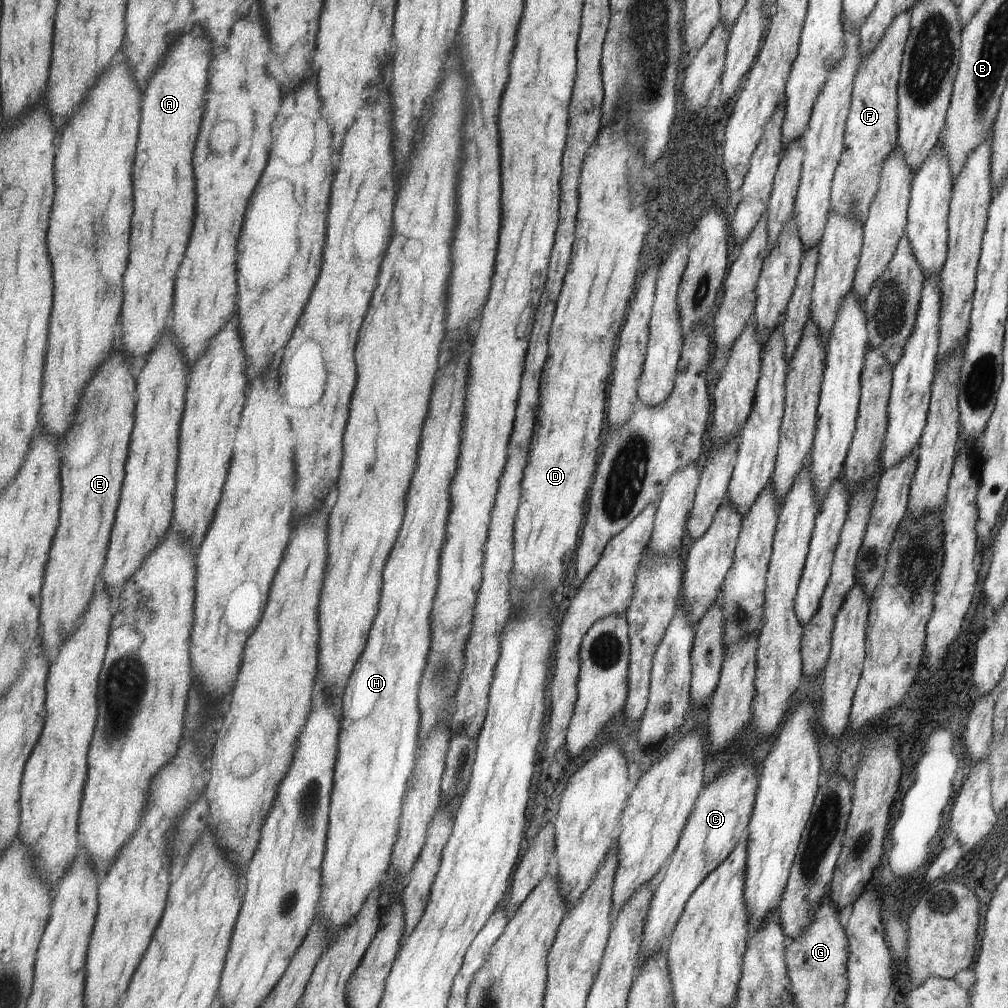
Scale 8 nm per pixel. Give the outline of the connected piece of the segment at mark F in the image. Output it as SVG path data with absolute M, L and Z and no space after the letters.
M909 13L893 17L883 36L871 53L861 58L857 67L848 115L842 136L842 151L831 179L828 207L838 215L854 215L862 225L868 208L878 189L883 161L896 146L898 120L896 113L896 88L904 44L909 34Z

